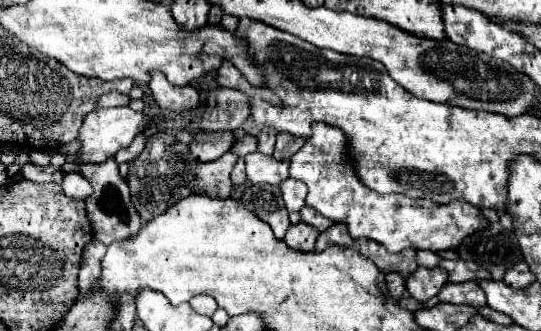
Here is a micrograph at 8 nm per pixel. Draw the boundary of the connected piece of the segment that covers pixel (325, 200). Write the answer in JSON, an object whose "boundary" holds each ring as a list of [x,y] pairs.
{"boundary":[[[313,124],[313,134],[307,138],[305,146],[291,156],[291,166],[289,166],[289,174],[295,180],[301,180],[307,184],[309,194],[307,194],[307,206],[317,210],[319,214],[323,214],[325,218],[339,222],[345,220],[349,224],[349,234],[353,238],[369,238],[375,240],[379,244],[383,244],[389,252],[401,252],[405,248],[415,248],[415,250],[433,250],[433,252],[441,252],[441,250],[451,250],[461,246],[461,242],[465,240],[465,236],[475,234],[475,230],[485,230],[485,226],[489,226],[487,218],[481,214],[479,208],[475,208],[473,204],[465,202],[465,200],[457,200],[451,204],[433,204],[431,200],[415,200],[403,194],[377,194],[373,190],[369,190],[367,186],[361,186],[361,180],[357,174],[353,174],[353,170],[349,170],[349,166],[345,166],[343,162],[345,158],[345,136],[341,134],[341,130],[329,126],[329,124]]]}

